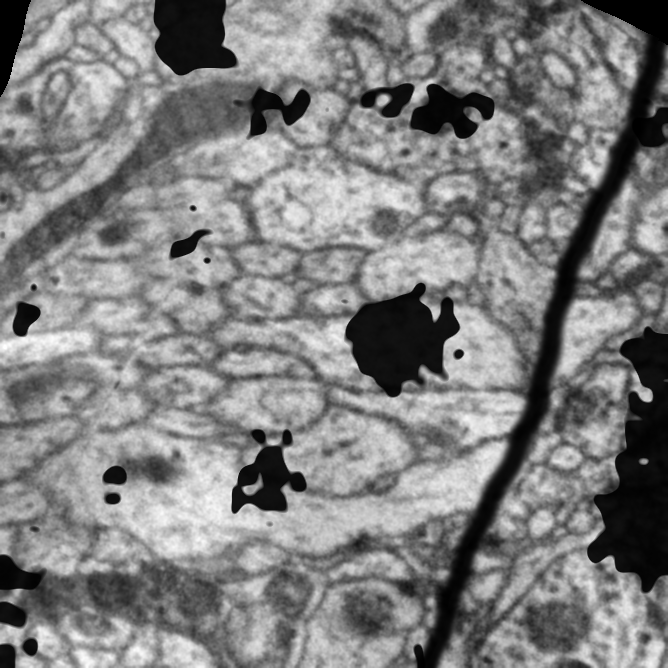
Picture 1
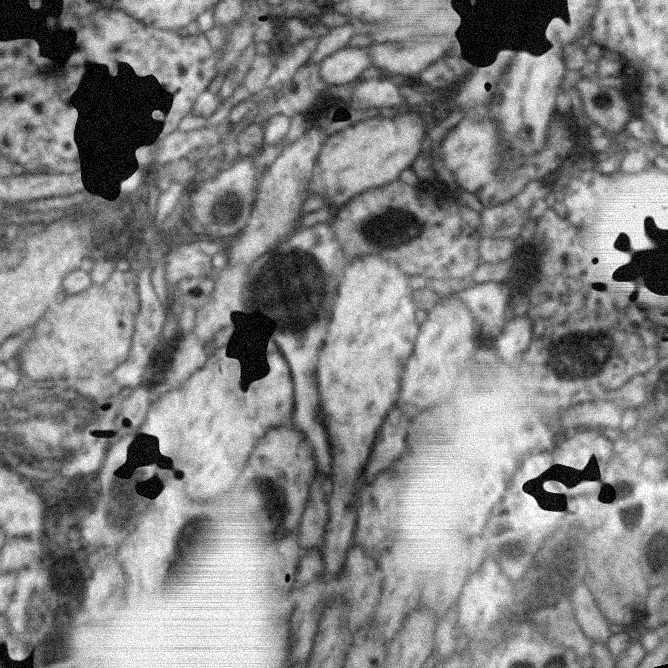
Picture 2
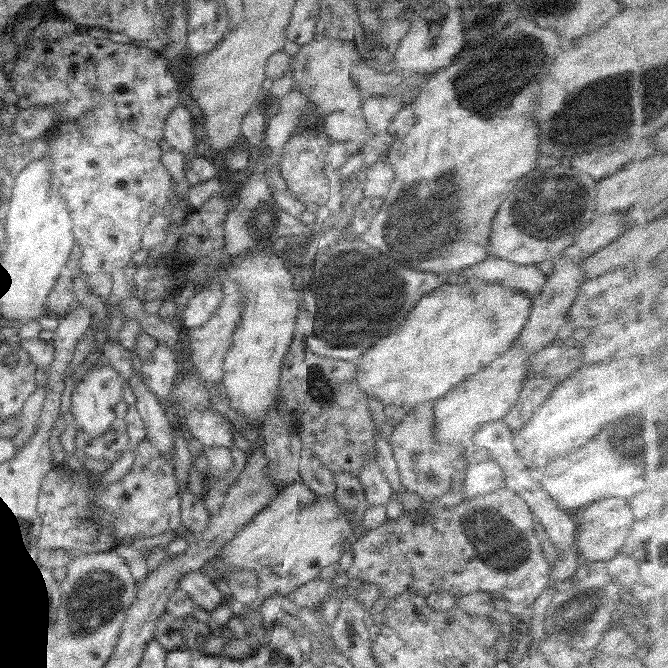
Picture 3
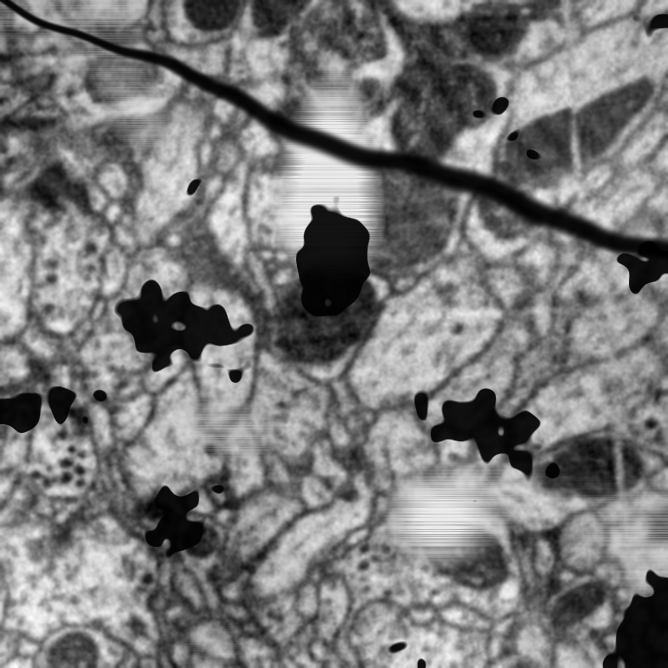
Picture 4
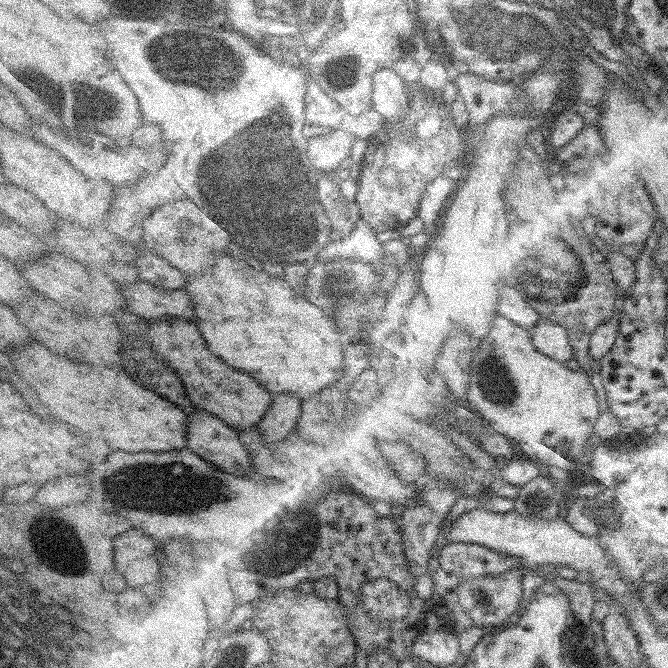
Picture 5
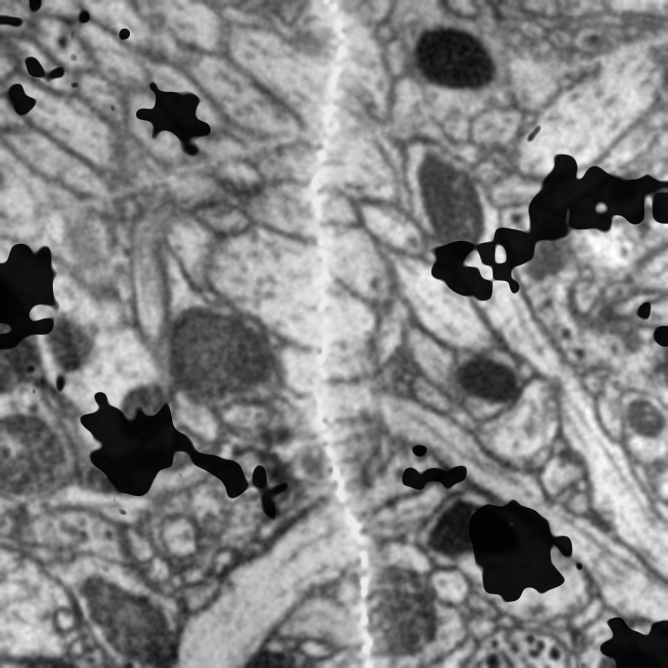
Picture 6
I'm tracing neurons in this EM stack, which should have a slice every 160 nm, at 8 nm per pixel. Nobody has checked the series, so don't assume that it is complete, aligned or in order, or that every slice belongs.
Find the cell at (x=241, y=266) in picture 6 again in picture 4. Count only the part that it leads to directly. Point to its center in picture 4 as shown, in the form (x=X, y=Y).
(x=418, y=340)

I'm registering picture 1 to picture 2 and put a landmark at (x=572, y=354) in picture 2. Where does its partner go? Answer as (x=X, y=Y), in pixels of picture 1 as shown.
(x=425, y=143)

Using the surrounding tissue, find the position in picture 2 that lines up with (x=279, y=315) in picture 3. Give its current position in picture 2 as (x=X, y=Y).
(x=309, y=207)

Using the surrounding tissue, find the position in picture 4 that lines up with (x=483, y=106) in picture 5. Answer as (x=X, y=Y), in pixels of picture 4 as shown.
(x=176, y=137)

